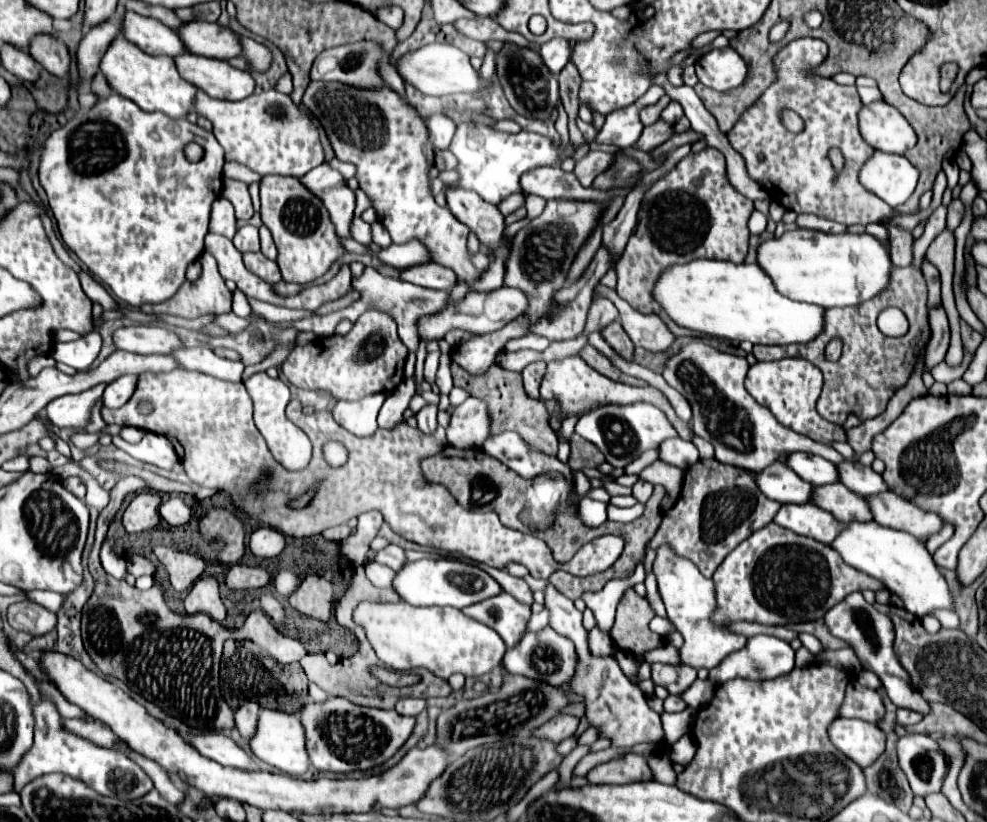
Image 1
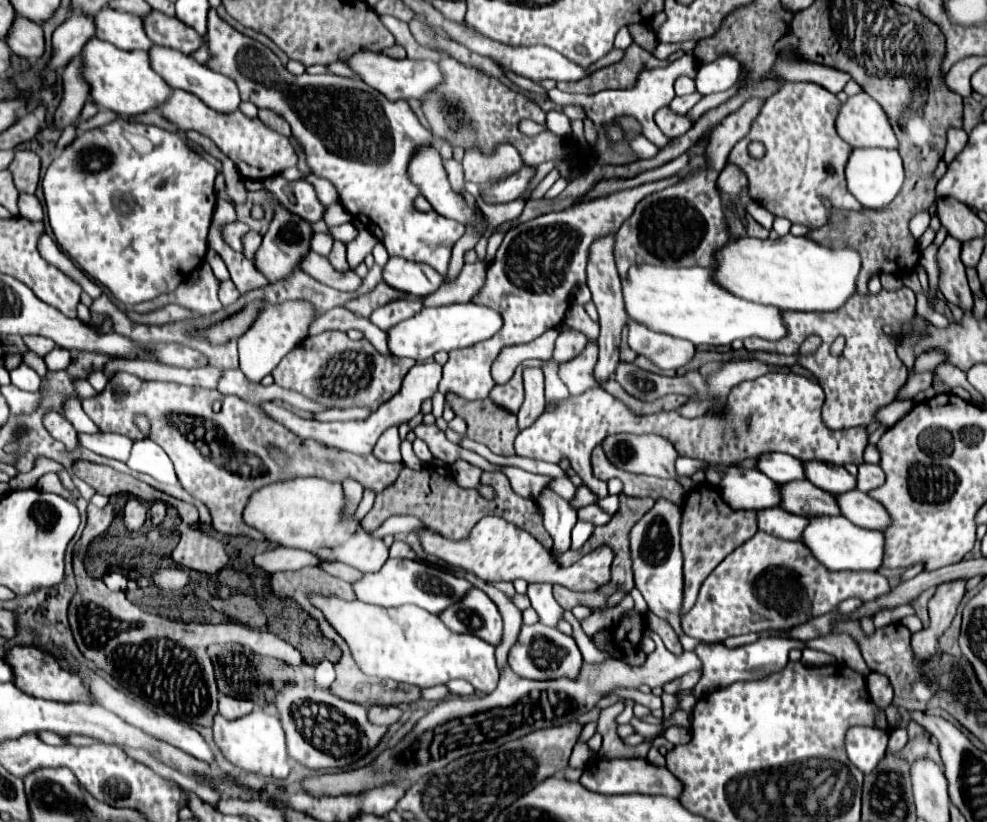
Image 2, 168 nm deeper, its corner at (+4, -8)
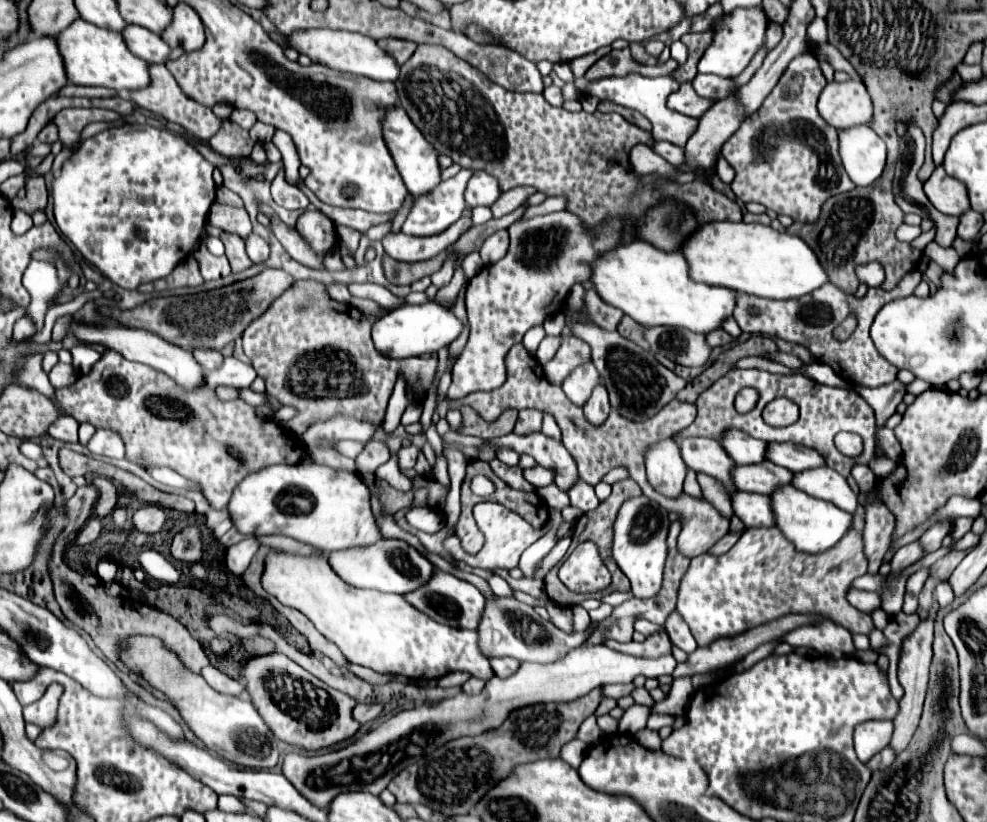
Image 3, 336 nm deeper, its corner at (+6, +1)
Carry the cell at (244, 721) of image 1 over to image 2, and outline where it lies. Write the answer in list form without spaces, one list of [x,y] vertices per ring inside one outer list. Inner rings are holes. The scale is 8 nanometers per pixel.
[[[219,695],[219,713],[225,719],[239,719],[241,715],[247,715],[249,711],[253,711],[251,701],[241,701],[241,699]]]

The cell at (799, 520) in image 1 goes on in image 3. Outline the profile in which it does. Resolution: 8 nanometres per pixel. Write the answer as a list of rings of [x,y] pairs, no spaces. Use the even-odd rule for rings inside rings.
[[[741,492],[731,498],[731,506],[735,516],[745,524],[745,528],[751,526],[775,526],[773,512],[771,512],[771,500],[763,494],[755,492]]]

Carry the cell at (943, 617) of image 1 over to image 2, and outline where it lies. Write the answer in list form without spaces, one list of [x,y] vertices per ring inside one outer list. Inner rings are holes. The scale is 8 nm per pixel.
[[[757,531],[705,579],[695,607],[683,617],[683,629],[685,635],[703,643],[723,643],[727,637],[753,631],[789,631],[809,619],[835,611],[843,599],[859,597],[873,601],[889,591],[891,585],[881,573],[827,571],[803,543]]]

